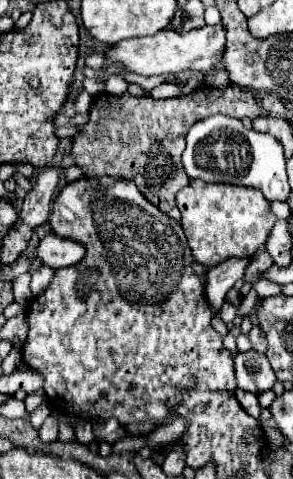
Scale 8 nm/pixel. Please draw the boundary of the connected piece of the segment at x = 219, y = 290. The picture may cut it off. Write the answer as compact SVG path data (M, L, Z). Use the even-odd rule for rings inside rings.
M229 258L221 262L215 268L207 270L207 282L205 282L205 300L213 310L219 310L223 306L225 294L233 288L237 280L243 278L245 266L249 264L249 258Z

